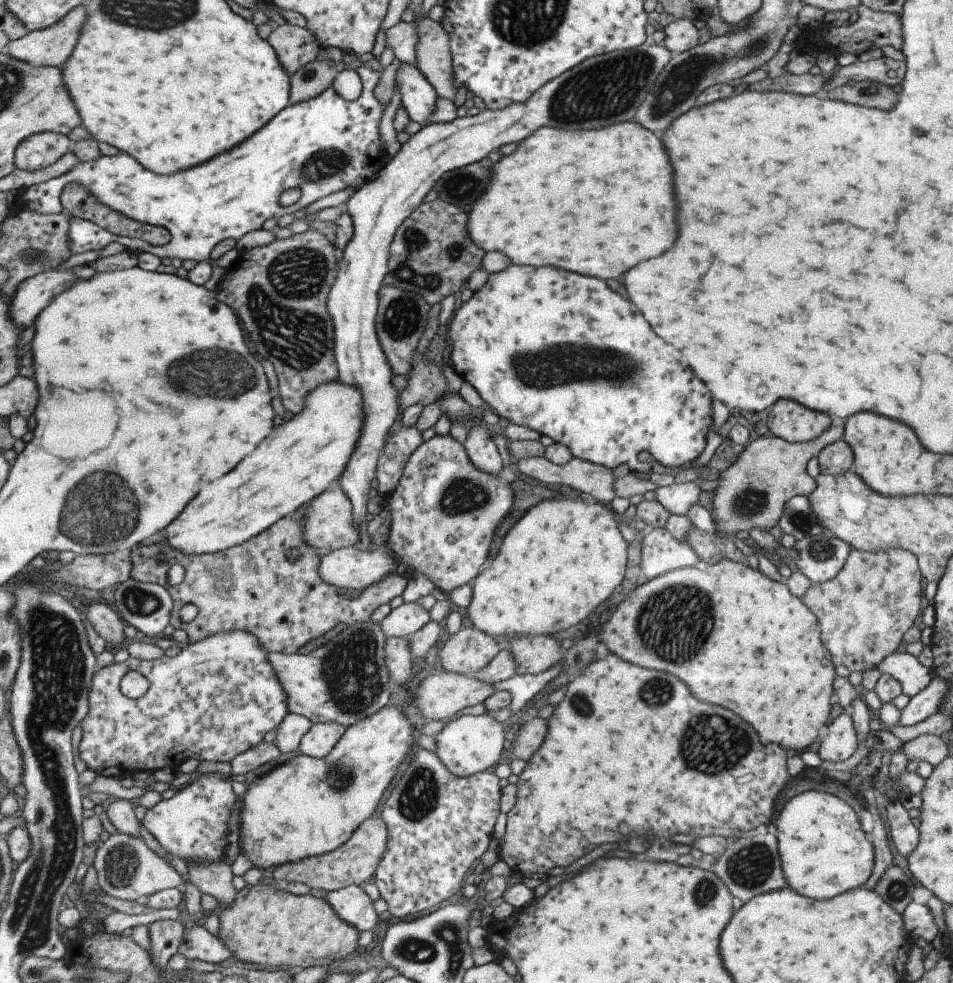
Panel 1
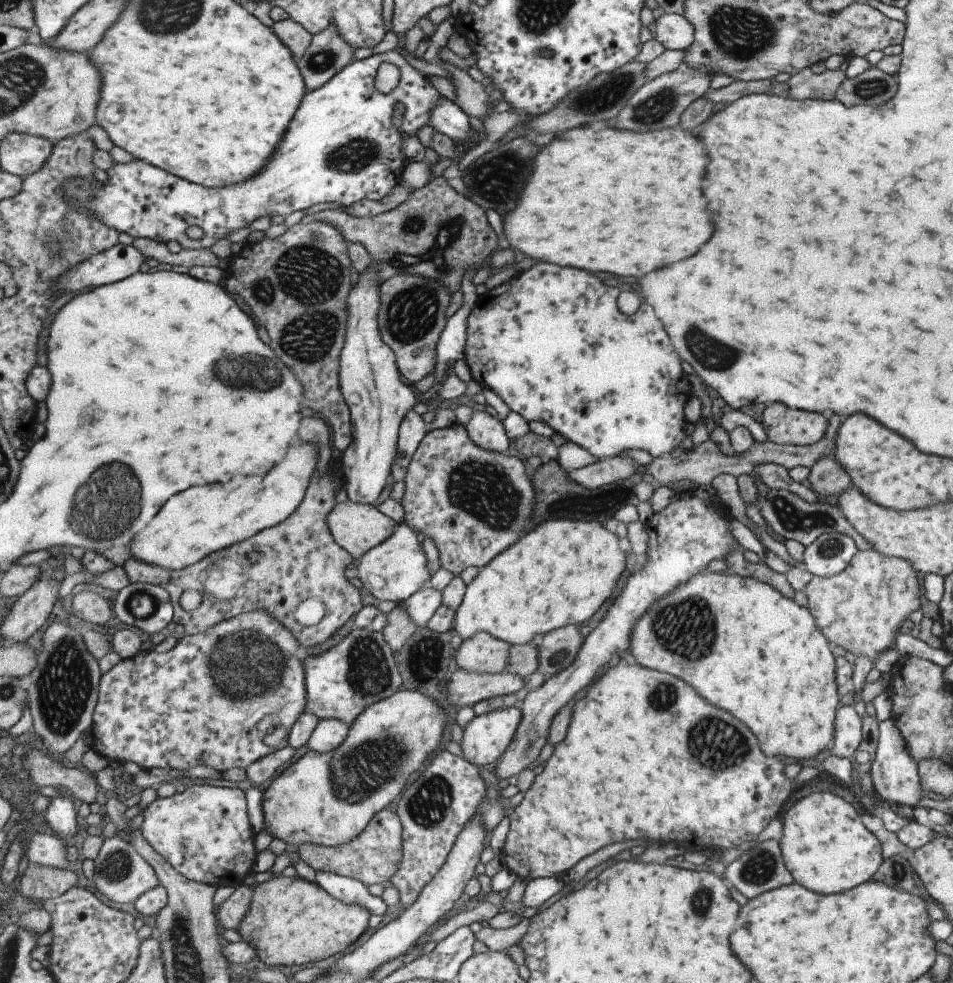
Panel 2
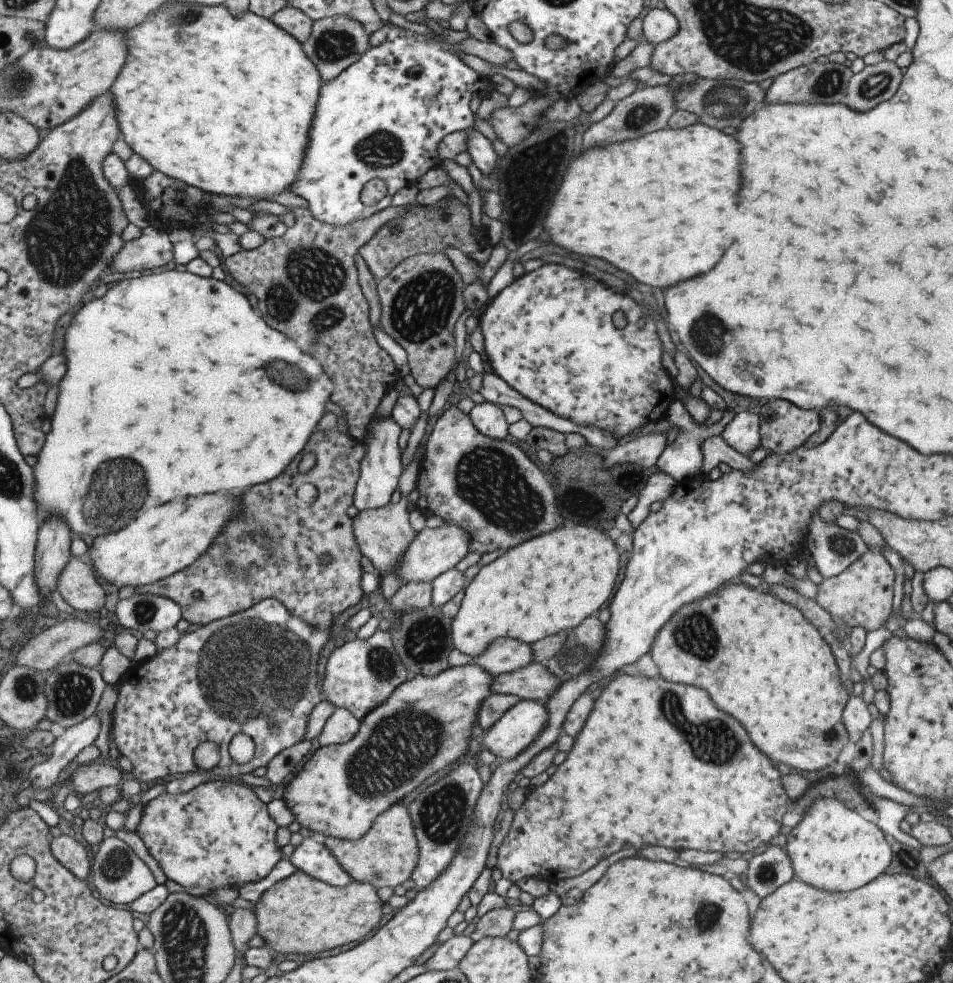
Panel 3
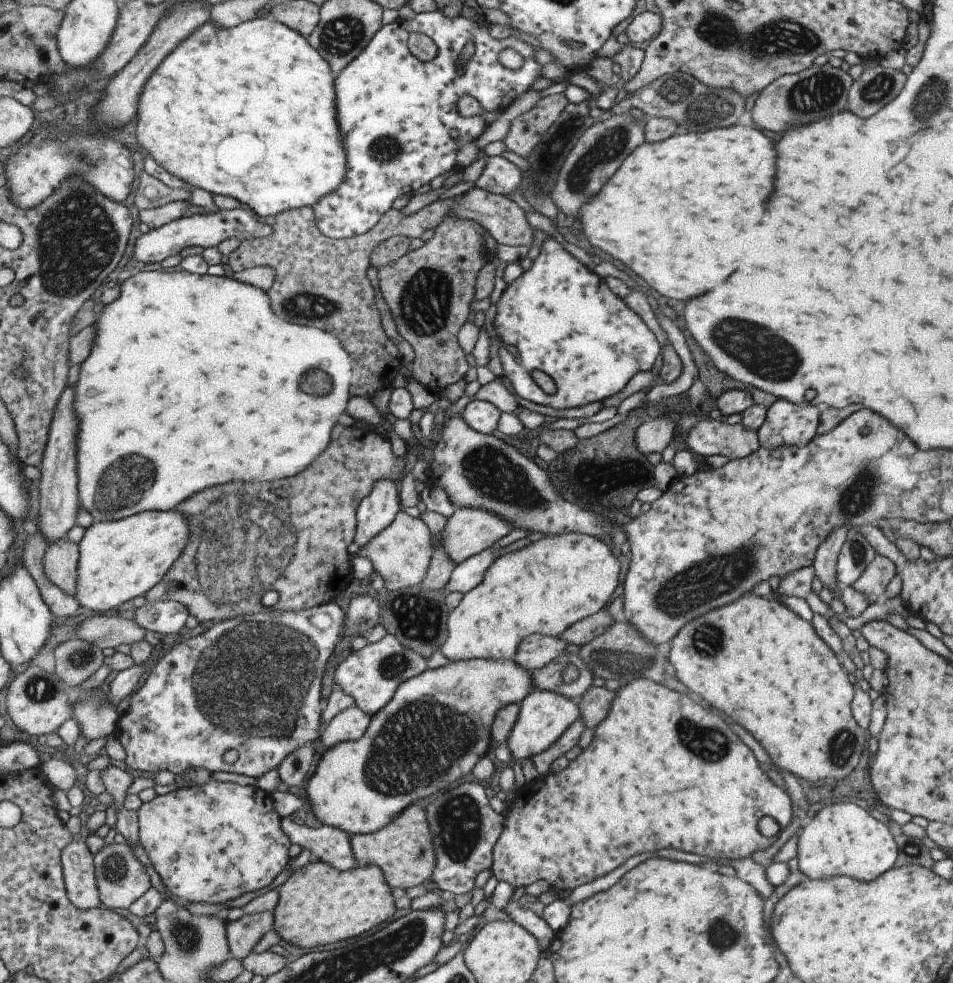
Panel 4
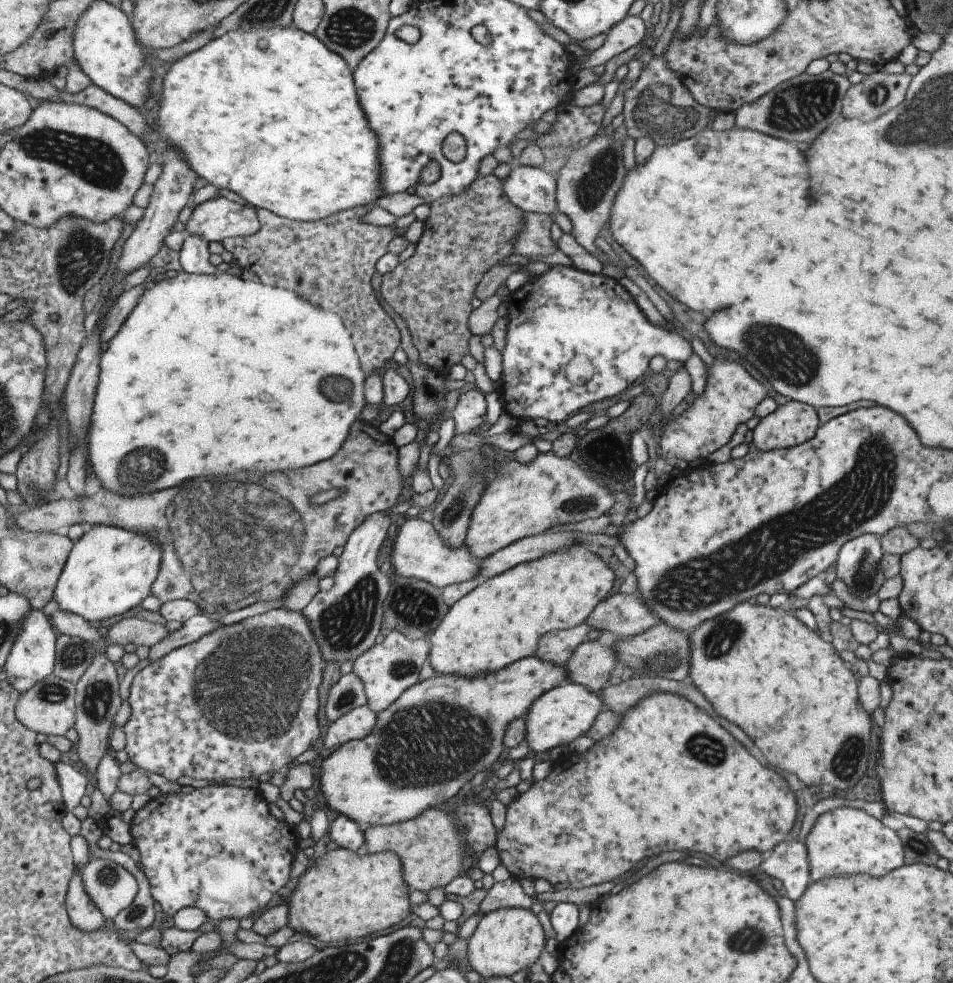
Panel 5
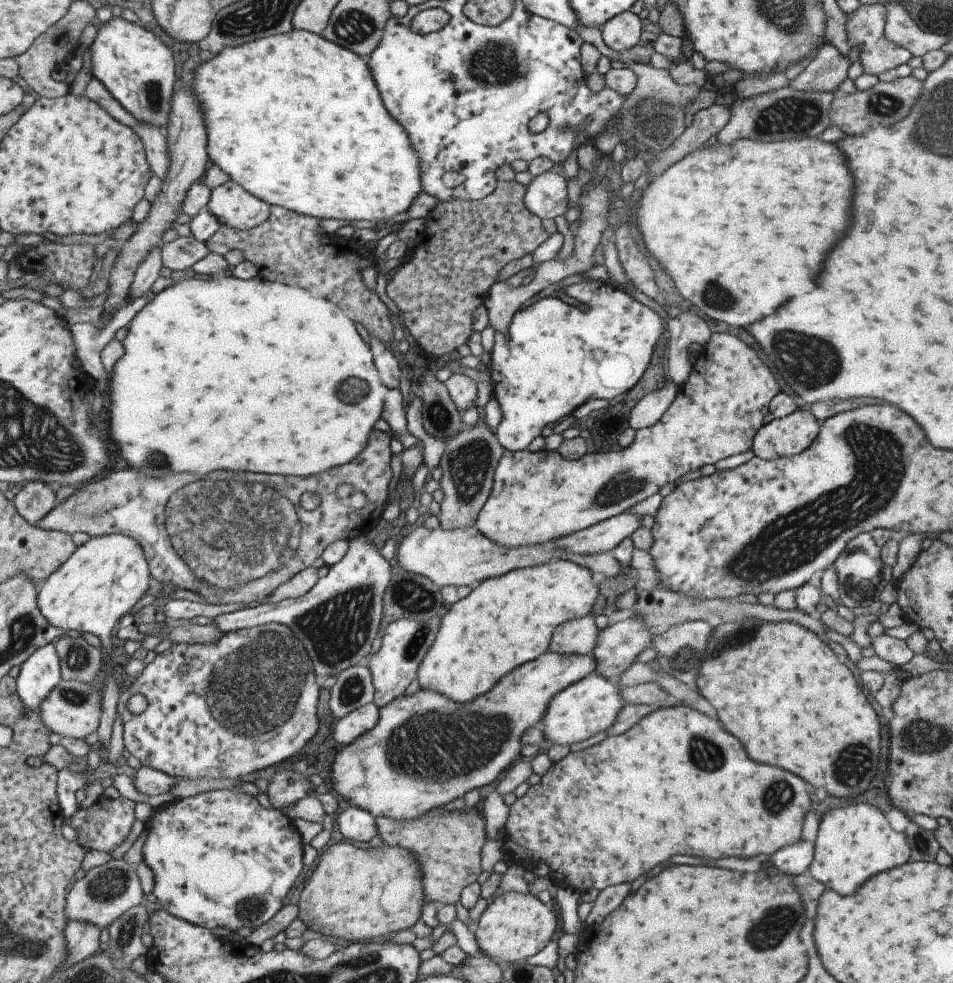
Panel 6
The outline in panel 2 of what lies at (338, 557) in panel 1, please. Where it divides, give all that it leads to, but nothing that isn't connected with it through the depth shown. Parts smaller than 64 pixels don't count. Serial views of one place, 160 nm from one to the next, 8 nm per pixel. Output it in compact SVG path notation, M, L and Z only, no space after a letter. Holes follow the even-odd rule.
M404 523L397 524L393 534L387 540L369 548L363 556L352 561L357 570L356 578L361 582L362 588L372 597L374 603L383 601L397 603L406 600L417 589L429 582L421 545L417 543L415 533Z

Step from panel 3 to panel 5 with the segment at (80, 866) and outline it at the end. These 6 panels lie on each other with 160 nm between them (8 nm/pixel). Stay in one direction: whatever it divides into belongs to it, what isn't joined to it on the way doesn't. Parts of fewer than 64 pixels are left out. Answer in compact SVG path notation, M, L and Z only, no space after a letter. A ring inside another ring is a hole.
M75 869L70 874L64 905L71 924L79 930L91 932L103 927L104 916L85 892L80 872Z

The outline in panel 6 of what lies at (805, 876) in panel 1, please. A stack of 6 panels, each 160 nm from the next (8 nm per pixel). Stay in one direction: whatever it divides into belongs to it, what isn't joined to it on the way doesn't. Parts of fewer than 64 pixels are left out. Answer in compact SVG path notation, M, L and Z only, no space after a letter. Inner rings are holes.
M851 804L829 810L819 821L818 828L812 842L812 861L806 874L841 896L855 892L857 886L873 874L909 861L910 848L906 836L903 832L893 831L873 806Z

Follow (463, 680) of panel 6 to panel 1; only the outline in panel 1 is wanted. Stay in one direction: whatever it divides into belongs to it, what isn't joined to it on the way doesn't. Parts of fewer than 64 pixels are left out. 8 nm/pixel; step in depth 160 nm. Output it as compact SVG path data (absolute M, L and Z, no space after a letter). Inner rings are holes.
M563 492L563 498L542 498L533 506L530 506L525 511L525 514L517 520L517 524L513 524L513 526L509 528L509 532L505 534L505 538L503 538L501 548L498 548L497 554L491 559L488 559L487 564L484 565L484 569L473 580L473 586L471 586L471 601L469 607L466 609L466 615L473 627L491 636L503 636L503 634L505 634L505 636L509 636L509 634L520 634L530 637L549 635L555 634L555 632L559 632L559 630L565 630L565 628L569 628L569 626L573 626L573 624L577 624L577 622L581 622L587 614L593 612L593 610L595 610L605 598L609 598L609 594L621 584L623 574L625 574L623 570L625 570L627 543L623 540L623 535L617 528L620 520L616 515L611 516L609 510L611 509L608 505L591 500L575 492Z

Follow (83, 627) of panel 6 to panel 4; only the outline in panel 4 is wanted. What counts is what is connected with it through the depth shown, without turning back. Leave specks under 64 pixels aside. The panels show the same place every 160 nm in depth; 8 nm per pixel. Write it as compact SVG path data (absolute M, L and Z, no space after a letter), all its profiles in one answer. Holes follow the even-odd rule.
M179 511L140 512L118 521L93 521L84 530L83 538L78 542L78 565L76 566L76 591L73 598L77 600L80 611L107 612L136 596L143 596L152 586L164 579L164 574L173 561L182 553L190 537L188 518Z

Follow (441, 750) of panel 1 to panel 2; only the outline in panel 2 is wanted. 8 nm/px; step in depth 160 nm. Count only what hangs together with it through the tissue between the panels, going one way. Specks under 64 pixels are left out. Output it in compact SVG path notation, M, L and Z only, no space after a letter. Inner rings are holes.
M514 707L475 715L461 731L461 756L476 767L492 769L511 742L519 719L520 709Z

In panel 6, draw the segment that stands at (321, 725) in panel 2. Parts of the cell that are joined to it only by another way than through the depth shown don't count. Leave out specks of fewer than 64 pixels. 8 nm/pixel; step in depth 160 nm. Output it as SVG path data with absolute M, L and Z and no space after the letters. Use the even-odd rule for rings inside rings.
M367 703L336 720L333 728L333 740L346 745L364 732L371 730L378 722L378 706Z

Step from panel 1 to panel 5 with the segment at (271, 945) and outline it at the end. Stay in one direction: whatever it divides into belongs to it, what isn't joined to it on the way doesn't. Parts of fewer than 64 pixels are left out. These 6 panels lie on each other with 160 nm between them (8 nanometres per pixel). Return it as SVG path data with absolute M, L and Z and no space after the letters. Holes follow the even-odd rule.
M337 847L332 851L325 851L312 861L306 871L297 879L295 888L289 901L285 903L288 913L286 924L301 934L309 935L323 942L337 942L363 936L377 930L385 930L387 926L397 924L410 912L408 900L408 886L403 882L401 861L392 852L367 855L362 851L352 853L350 850Z

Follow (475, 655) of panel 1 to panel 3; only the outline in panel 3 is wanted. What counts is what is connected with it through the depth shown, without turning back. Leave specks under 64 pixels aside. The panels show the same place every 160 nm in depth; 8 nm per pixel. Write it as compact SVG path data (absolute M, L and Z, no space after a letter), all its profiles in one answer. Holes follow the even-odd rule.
M509 637L495 639L472 661L491 677L502 675L532 662L530 644Z

